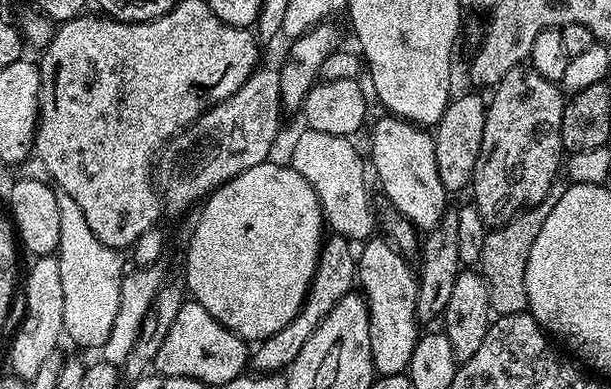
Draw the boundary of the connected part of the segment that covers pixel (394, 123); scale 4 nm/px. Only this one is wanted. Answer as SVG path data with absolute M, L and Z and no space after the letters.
M389 113L383 116L370 135L368 159L372 164L373 174L374 171L378 174L378 183L382 186L387 201L390 202L389 206L409 219L419 232L429 233L438 226L448 210L448 193L436 169L434 136L427 128L420 127L417 123L397 119Z

